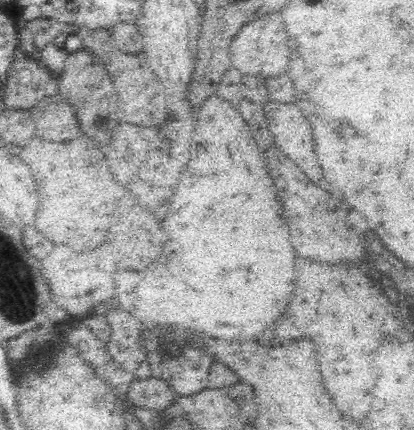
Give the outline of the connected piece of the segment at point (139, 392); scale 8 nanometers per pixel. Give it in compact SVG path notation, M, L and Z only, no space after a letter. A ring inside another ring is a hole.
M153 376L142 380L133 378L127 391L127 397L134 406L155 410L160 414L172 408L178 396L171 390L167 380Z

